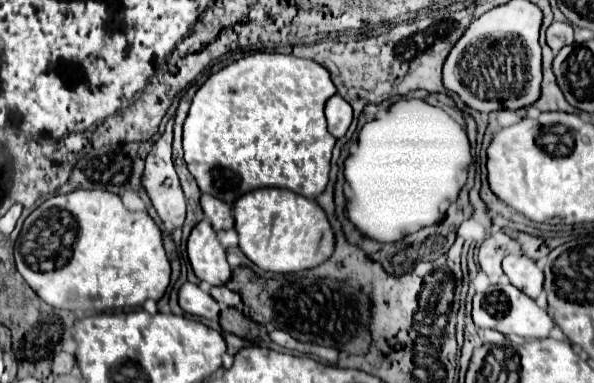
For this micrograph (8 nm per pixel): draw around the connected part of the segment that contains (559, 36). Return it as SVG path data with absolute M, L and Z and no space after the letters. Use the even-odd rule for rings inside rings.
M553 22L547 30L547 44L553 50L561 50L567 44L573 44L573 28L567 22Z

